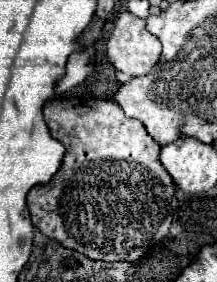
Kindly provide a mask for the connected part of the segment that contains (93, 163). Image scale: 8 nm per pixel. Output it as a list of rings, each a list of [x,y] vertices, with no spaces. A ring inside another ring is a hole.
[[[53,98],[45,102],[43,116],[53,138],[63,142],[65,156],[55,178],[49,184],[35,186],[27,196],[27,208],[33,226],[65,248],[73,248],[93,260],[139,260],[153,244],[167,236],[173,212],[177,208],[173,180],[169,180],[169,174],[165,172],[165,168],[161,168],[159,162],[161,148],[147,134],[145,126],[139,120],[127,118],[111,100],[87,100],[85,104],[79,104],[65,98]]]

